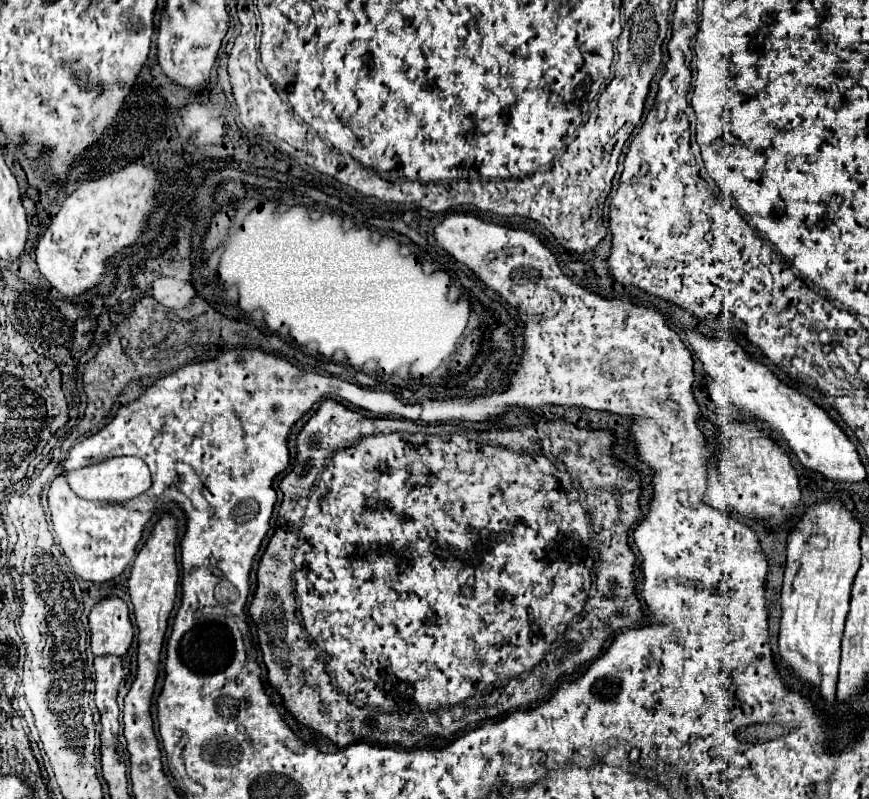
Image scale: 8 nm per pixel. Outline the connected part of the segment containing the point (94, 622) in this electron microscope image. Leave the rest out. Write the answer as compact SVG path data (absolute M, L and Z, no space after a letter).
M105 598L89 614L91 650L95 656L125 656L133 642L129 608L119 598Z

